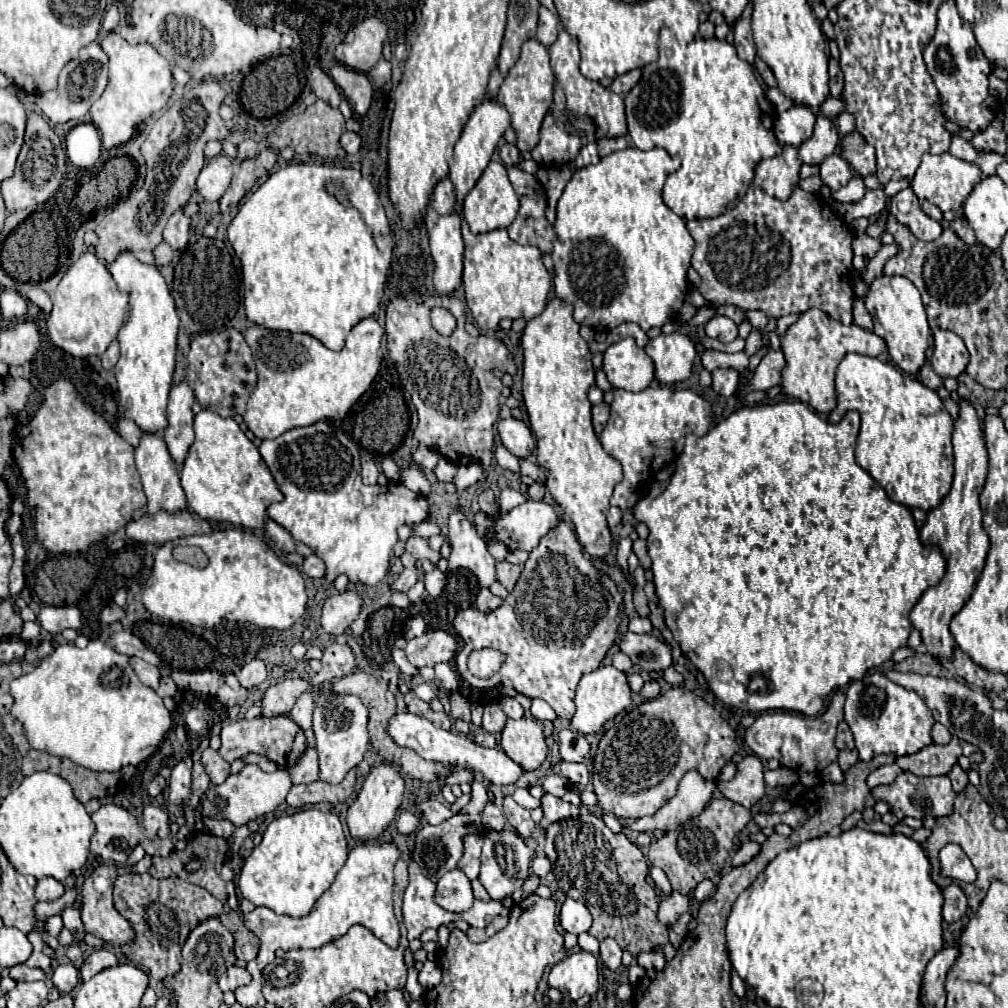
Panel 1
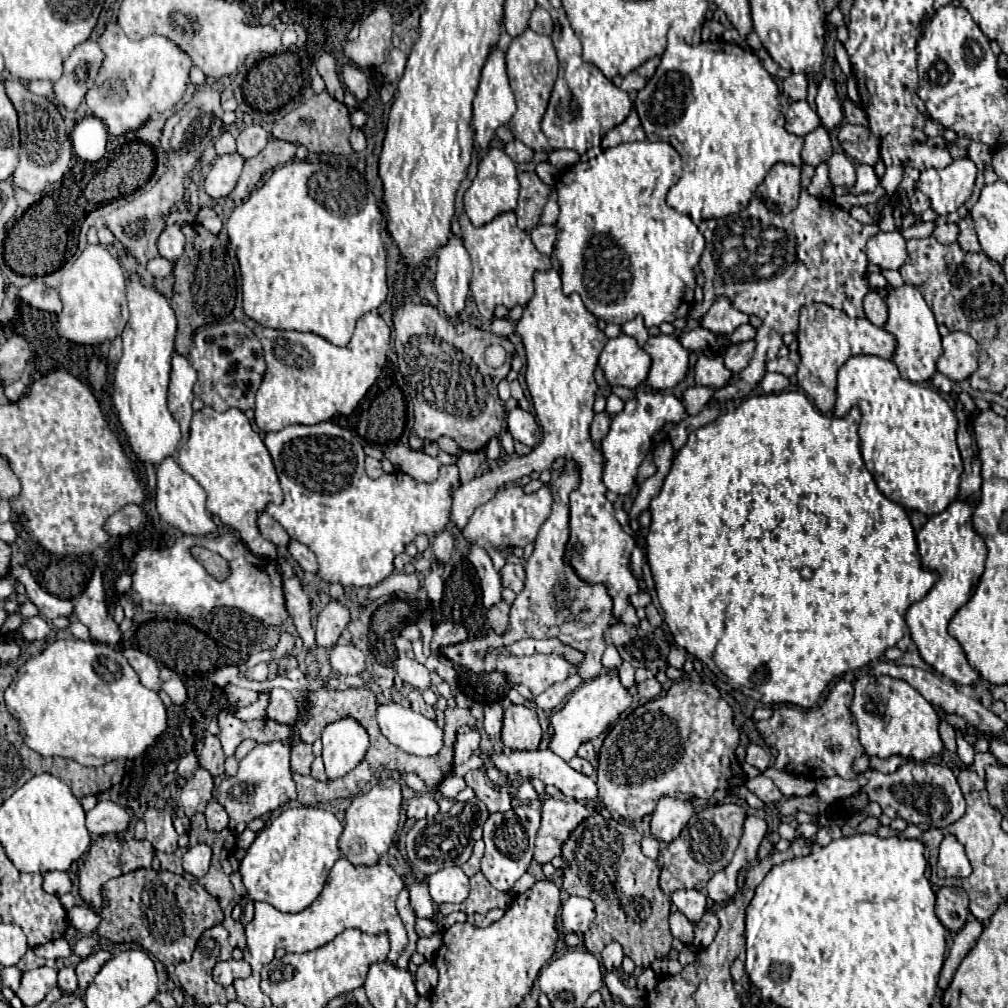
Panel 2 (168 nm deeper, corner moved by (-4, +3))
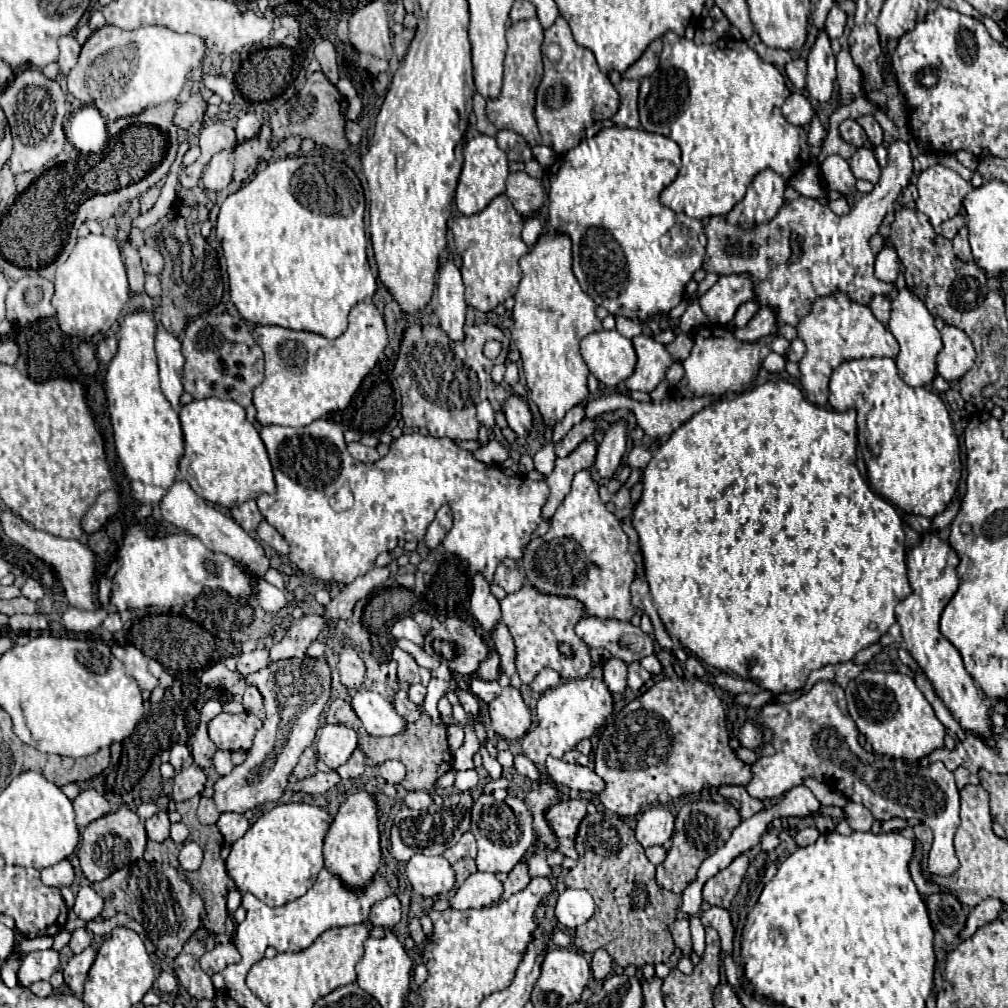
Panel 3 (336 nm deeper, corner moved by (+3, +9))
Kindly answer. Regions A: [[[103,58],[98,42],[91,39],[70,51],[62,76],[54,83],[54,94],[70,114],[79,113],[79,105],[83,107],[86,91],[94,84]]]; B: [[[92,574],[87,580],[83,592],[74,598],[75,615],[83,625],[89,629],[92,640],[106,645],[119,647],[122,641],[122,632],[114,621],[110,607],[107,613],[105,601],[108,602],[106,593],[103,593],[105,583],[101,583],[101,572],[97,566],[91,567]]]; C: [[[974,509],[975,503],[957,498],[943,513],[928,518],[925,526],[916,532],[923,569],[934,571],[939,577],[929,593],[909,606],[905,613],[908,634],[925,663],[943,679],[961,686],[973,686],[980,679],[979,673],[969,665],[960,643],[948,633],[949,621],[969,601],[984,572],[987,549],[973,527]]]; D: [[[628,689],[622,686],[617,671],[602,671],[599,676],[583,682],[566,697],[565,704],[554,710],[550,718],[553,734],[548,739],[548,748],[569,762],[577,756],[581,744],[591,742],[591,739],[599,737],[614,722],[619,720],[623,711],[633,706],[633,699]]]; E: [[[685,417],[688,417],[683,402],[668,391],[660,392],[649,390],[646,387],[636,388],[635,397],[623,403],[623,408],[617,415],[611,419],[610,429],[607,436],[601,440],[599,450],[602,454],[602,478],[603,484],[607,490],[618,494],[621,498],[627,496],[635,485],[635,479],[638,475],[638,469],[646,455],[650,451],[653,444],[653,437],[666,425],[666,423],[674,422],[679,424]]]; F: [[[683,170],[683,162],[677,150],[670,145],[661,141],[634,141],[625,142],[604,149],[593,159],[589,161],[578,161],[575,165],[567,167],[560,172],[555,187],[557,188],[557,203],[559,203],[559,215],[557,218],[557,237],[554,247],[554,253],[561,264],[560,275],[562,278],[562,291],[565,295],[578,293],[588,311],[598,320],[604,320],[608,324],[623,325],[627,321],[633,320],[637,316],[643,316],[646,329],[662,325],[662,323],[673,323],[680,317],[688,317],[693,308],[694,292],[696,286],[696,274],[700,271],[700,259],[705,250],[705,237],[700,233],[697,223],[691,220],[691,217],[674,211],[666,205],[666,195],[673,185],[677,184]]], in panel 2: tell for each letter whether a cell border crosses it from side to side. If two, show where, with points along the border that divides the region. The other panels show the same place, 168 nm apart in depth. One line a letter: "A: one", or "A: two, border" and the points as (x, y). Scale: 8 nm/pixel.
A: one
B: one
C: one
D: one
E: one
F: one

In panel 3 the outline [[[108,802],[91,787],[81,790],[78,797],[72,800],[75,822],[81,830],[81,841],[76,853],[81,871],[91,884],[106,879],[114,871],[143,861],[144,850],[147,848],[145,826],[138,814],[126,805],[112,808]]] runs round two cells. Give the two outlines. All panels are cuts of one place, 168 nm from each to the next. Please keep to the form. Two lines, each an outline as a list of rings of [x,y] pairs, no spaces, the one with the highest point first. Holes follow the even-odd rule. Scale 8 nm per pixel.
[[[88,788],[81,790],[78,797],[72,800],[77,827],[86,828],[92,821],[112,813],[114,808],[107,799],[96,789]]]
[[[122,805],[114,808],[112,813],[92,821],[81,829],[81,841],[77,848],[77,857],[82,873],[89,883],[93,884],[109,877],[114,871],[125,868],[135,862],[143,861],[146,845],[146,831],[143,822],[136,812]]]

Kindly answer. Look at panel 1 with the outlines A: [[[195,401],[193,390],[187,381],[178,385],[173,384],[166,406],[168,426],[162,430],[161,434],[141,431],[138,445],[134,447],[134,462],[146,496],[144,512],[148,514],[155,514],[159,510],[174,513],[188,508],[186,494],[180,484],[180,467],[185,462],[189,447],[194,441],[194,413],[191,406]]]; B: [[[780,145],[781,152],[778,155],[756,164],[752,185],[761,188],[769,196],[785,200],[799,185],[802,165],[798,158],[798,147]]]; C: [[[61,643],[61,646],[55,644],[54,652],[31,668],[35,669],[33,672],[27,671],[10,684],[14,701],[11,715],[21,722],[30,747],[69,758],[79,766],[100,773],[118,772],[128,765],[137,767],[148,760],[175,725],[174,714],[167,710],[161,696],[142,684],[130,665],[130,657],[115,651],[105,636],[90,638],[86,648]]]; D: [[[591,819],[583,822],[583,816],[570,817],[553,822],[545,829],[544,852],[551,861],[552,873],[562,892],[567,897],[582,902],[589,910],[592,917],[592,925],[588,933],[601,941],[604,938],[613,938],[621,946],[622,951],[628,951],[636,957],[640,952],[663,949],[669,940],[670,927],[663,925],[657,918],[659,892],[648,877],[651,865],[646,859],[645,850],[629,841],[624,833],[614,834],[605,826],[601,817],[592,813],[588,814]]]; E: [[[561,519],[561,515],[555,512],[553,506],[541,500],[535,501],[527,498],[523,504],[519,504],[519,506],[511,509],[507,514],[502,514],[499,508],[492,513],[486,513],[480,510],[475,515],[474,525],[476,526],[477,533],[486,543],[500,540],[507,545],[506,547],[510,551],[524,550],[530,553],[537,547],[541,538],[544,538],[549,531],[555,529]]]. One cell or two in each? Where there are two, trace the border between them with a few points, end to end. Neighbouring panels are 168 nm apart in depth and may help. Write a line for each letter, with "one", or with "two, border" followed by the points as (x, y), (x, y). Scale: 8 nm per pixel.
A: two, border (161, 434), (170, 458), (179, 467)
B: one
C: one
D: one
E: one

